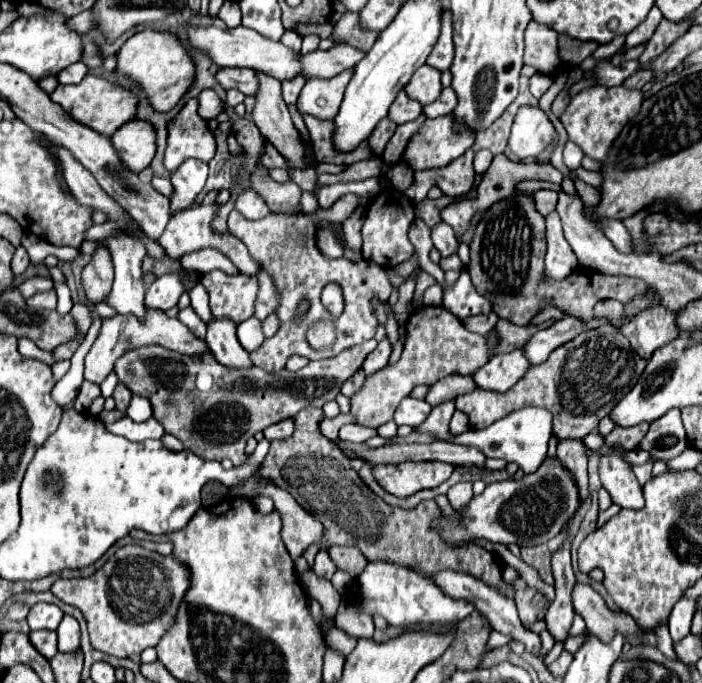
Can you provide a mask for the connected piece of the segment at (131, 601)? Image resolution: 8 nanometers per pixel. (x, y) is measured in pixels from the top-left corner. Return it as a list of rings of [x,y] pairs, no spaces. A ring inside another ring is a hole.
[[[123,546],[93,576],[69,578],[69,580],[61,578],[51,586],[51,592],[59,600],[63,600],[71,606],[77,606],[83,612],[87,626],[89,626],[89,636],[91,636],[93,648],[119,656],[119,658],[127,658],[133,654],[141,654],[149,646],[157,646],[157,642],[161,640],[165,630],[173,624],[175,612],[177,612],[179,602],[185,596],[187,588],[189,588],[189,572],[171,556],[161,556],[157,552],[149,552],[141,546]]]

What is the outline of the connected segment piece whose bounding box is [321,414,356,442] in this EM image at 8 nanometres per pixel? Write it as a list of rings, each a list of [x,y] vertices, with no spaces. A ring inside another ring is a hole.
[[[339,414],[337,418],[325,418],[323,416],[323,420],[321,420],[321,430],[325,432],[325,436],[329,438],[329,440],[333,440],[333,442],[337,442],[337,432],[339,432],[339,428],[343,426],[343,424],[348,423],[356,423],[355,418],[351,418],[351,416],[343,416],[343,414]]]

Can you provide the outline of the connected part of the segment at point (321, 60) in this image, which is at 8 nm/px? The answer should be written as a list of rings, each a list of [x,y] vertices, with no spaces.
[[[341,44],[329,50],[313,50],[301,54],[301,64],[305,64],[305,78],[333,78],[339,72],[353,68],[365,54],[353,46]]]

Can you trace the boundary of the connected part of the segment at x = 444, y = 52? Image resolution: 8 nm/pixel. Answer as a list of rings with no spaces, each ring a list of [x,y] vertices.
[[[445,8],[441,12],[441,34],[427,58],[427,64],[431,64],[437,70],[447,70],[451,60],[453,60],[453,16],[449,16],[449,8]]]

